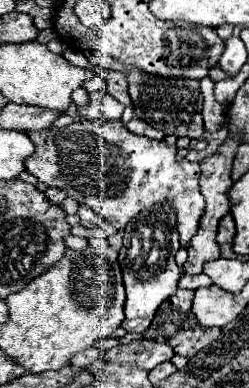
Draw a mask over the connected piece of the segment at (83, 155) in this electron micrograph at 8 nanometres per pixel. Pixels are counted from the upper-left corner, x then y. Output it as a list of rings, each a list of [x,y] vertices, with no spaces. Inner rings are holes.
[[[84,119],[62,129],[30,131],[28,135],[36,151],[34,157],[26,159],[26,171],[48,187],[64,191],[80,205],[90,207],[118,231],[144,209],[170,203],[176,211],[180,245],[188,247],[188,241],[196,235],[200,217],[204,215],[204,195],[198,183],[200,163],[188,159],[176,161],[176,145],[134,135],[122,121],[104,119]]]

